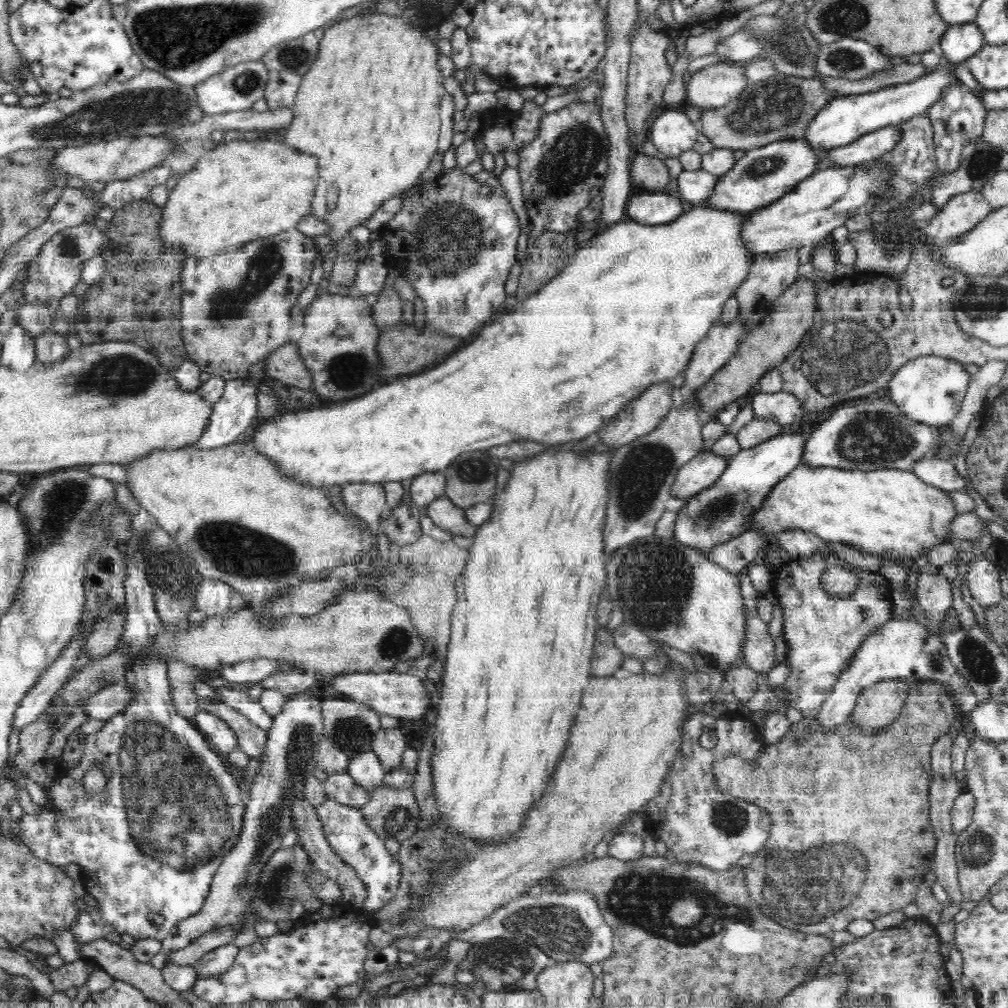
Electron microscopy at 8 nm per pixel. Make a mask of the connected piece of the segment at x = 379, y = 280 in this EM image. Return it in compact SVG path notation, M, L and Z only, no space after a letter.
M383 255L367 256L358 265L352 289L358 295L374 294L383 289L388 276L388 259Z

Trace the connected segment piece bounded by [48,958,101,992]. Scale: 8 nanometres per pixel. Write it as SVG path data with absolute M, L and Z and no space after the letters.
M78 958L54 969L49 975L55 990L66 992L69 988L85 984L92 972L101 969L93 960Z

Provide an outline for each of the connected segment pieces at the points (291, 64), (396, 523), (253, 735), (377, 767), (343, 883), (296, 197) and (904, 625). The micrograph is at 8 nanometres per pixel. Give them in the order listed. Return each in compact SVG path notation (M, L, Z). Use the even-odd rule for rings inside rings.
M324 27L304 36L276 44L261 58L269 71L291 71L302 77L317 57Z
M404 504L398 506L394 514L386 520L386 534L390 541L400 546L414 542L422 534L418 520L420 520L420 514L414 506L412 508Z
M199 700L199 710L205 710L221 718L234 732L237 738L237 748L250 758L263 759L267 741L267 731L254 724L249 718L232 709L225 703Z
M373 750L349 758L347 773L358 785L369 791L386 786L384 776L387 771Z
M296 798L292 802L292 826L297 827L298 844L306 849L314 868L320 870L328 878L336 881L343 894L343 900L351 904L352 907L361 907L365 901L367 892L365 884L361 878L358 878L356 870L349 864L346 864L335 852L331 850L330 844L323 831L320 817L316 814L316 809L307 800Z
M234 140L218 145L200 158L196 168L188 170L177 182L162 208L162 218L156 225L156 233L166 244L169 253L185 256L211 257L226 252L228 246L238 248L256 240L276 236L294 229L304 216L312 214L312 192L316 190L316 160L286 148L283 142L274 140Z
M910 616L907 620L892 618L863 640L855 658L840 675L822 709L816 714L816 722L826 733L832 732L838 725L849 721L849 715L866 688L888 678L922 678L922 681L944 682L953 687L967 686L966 677L959 674L947 655L947 647L940 634L932 634L923 622L916 621L916 617Z

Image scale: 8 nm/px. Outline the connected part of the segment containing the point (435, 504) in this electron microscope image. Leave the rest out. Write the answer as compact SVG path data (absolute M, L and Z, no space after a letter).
M445 496L434 499L429 505L426 505L425 512L436 526L453 535L462 535L468 538L476 534L478 526L467 521L465 509L456 506Z

